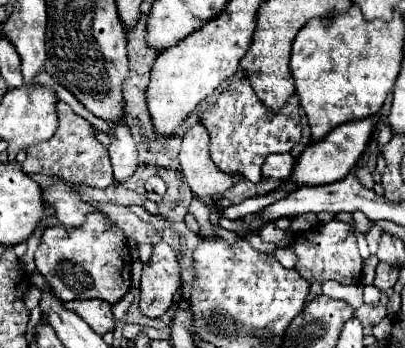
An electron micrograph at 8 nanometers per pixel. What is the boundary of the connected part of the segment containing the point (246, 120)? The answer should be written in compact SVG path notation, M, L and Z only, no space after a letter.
M247 79L233 81L227 89L221 91L217 101L201 111L201 125L209 131L211 159L225 173L243 173L249 181L257 183L261 177L261 165L271 153L287 153L301 139L301 115L299 115L299 97L293 95L281 111L265 107L255 95Z

